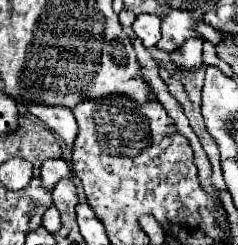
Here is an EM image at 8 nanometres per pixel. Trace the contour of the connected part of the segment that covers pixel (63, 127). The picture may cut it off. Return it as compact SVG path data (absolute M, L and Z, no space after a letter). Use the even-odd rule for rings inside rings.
M28 104L30 114L34 114L44 126L48 126L52 132L56 132L66 146L74 144L74 138L78 136L78 122L72 114L72 110L64 106L42 106L42 104Z

